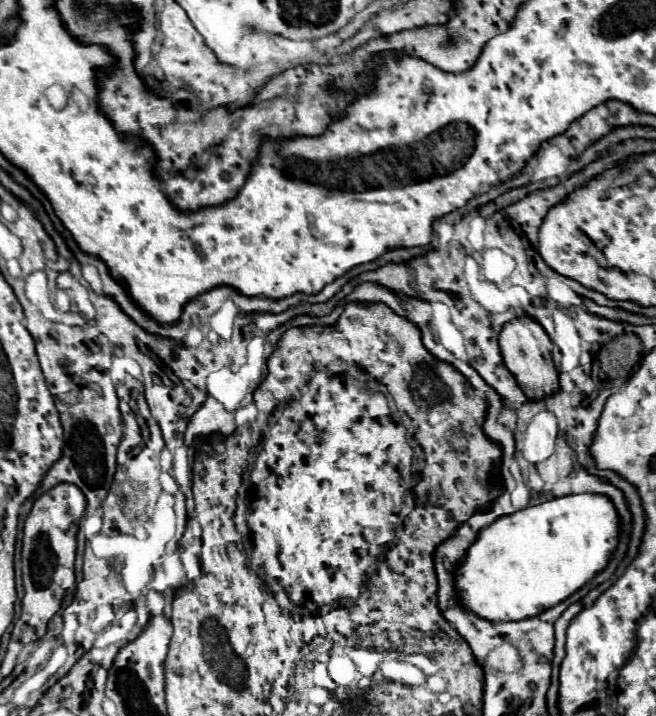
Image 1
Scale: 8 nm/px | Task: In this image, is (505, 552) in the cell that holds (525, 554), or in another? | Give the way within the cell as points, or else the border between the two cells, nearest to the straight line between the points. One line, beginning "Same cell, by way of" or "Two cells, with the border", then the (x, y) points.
Same cell, by way of (515, 552)

